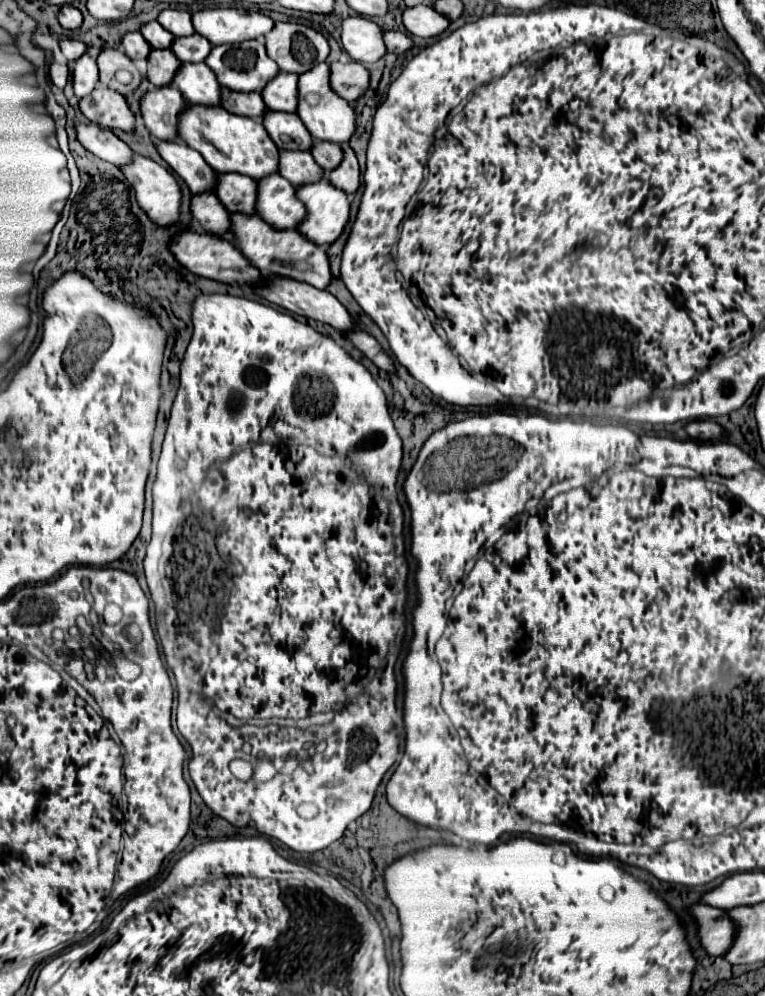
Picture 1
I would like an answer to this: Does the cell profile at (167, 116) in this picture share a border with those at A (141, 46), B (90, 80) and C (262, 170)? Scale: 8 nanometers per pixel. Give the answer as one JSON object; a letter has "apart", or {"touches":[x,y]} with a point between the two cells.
{"A":"apart","B":"apart","C":{"touches":[177,120]}}

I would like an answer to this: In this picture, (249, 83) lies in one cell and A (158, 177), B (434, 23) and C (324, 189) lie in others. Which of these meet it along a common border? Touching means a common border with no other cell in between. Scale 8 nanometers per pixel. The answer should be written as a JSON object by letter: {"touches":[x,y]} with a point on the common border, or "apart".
{"A":"apart","B":"apart","C":"apart"}

